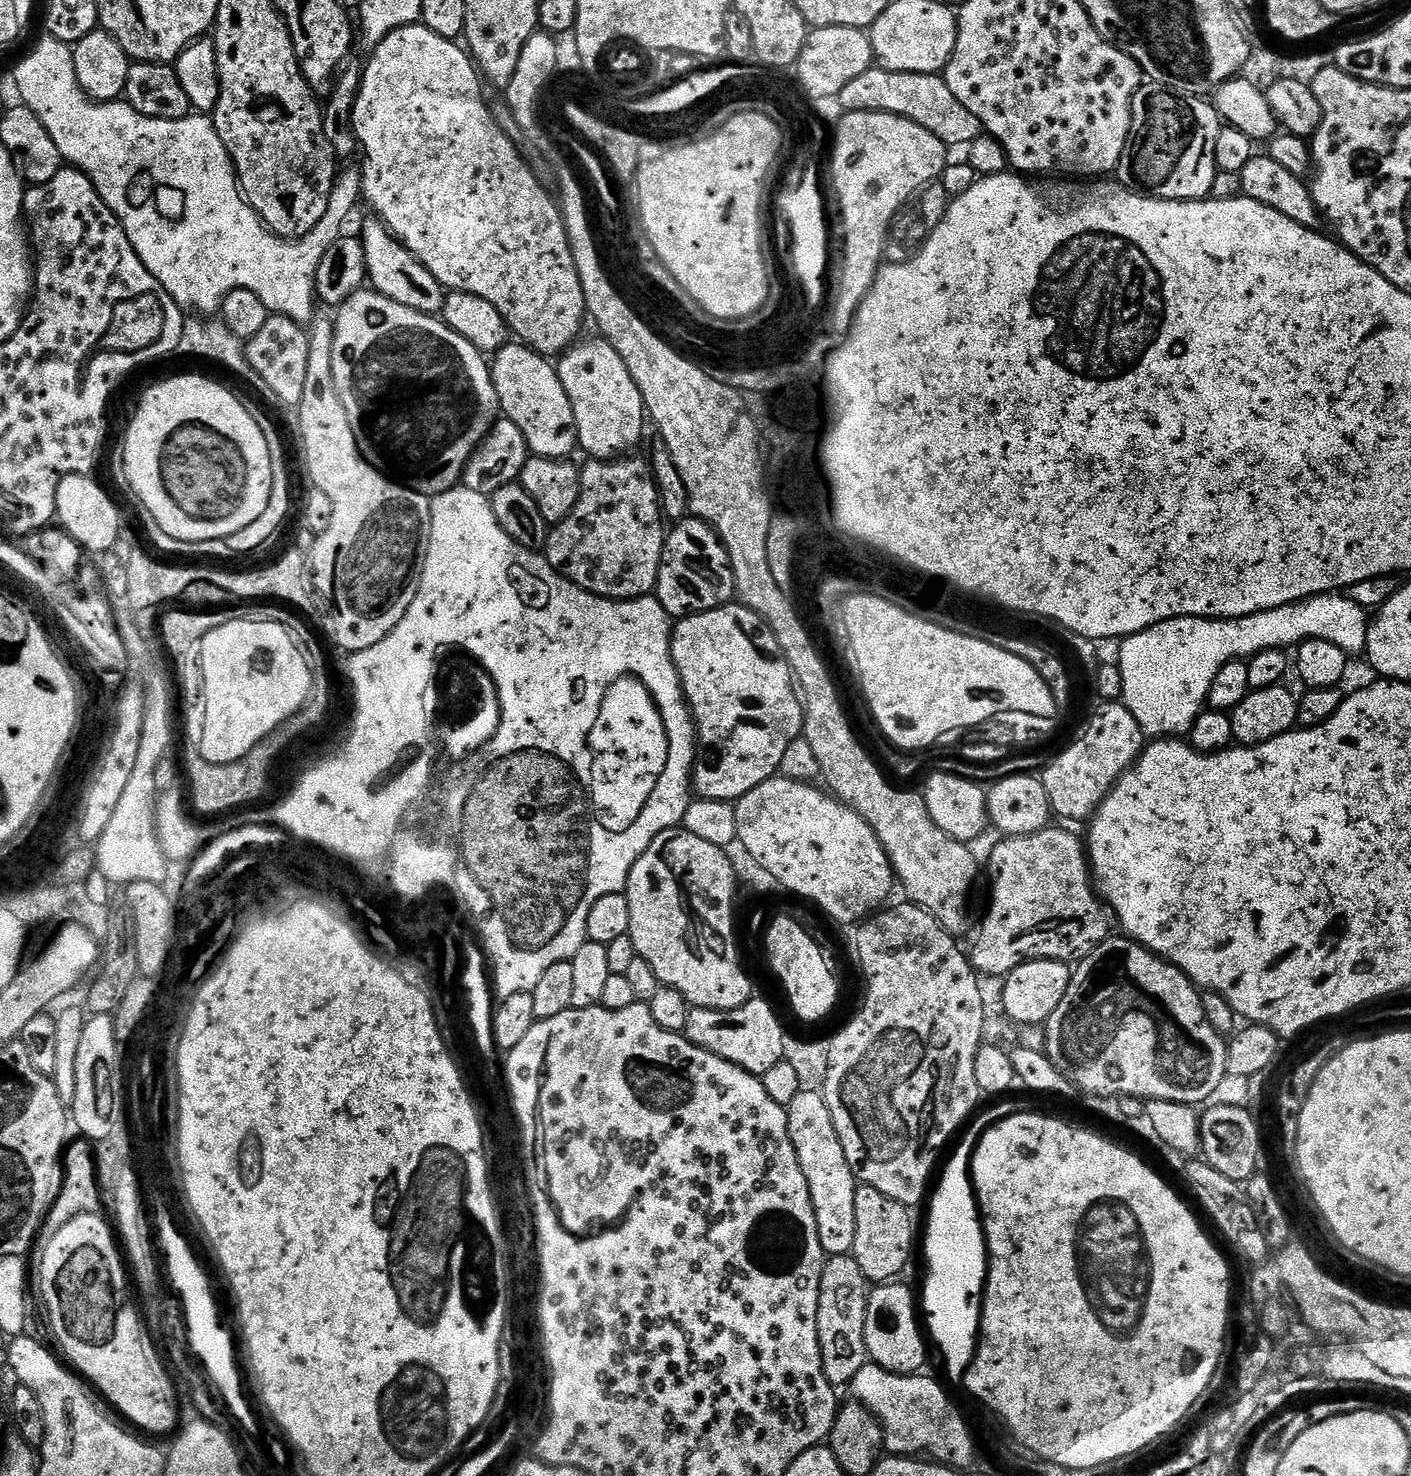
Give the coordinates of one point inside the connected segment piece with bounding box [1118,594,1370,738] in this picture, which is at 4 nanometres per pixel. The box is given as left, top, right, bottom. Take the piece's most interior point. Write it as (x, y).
(1166, 669)

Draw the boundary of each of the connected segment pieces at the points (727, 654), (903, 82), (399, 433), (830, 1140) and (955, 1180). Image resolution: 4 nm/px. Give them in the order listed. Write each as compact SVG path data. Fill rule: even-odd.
M729 602L722 608L715 608L709 612L700 612L697 616L686 616L675 621L672 629L672 661L676 672L680 676L680 687L684 689L684 698L688 701L688 707L692 713L694 727L696 730L696 753L690 777L691 787L695 795L702 800L727 800L735 802L742 799L754 786L762 786L762 782L771 780L773 776L781 771L780 763L788 752L792 740L800 740L804 731L804 706L797 689L794 687L792 669L788 667L784 659L780 643L776 640L767 624L760 619L757 612L751 612L739 602Z
M873 66L866 70L866 74L858 74L854 82L842 86L838 103L844 112L885 112L910 118L910 122L924 126L946 146L968 146L982 134L978 118L974 118L974 114L970 114L970 110L966 110L966 106L954 98L954 94L950 94L950 86L946 86L944 77L940 74L891 72Z
M361 290L353 294L347 302L339 305L335 309L334 312L334 323L336 325L336 333L332 336L332 381L334 382L334 386L338 390L338 398L342 402L342 410L346 414L346 418L348 419L348 425L350 426L350 430L354 434L354 438L358 442L358 446L360 447L360 453L363 454L365 460L368 461L369 464L374 465L379 472L384 473L385 476L415 490L417 493L425 494L424 492L428 492L427 494L435 494L438 492L445 492L447 488L457 487L458 481L464 475L464 467L468 465L468 458L472 455L473 452L476 451L480 446L480 441L484 439L487 432L492 428L494 423L494 415L492 416L492 408L494 412L494 393L492 390L492 369L490 367L489 361L486 359L485 353L479 352L476 347L473 346L470 342L466 342L466 338L462 338L457 334L454 330L450 330L447 328L443 322L443 319L437 318L435 315L419 312L418 310L410 310L406 306L402 306L398 302L394 302L390 298L386 298L382 295L381 292L377 292L375 290Z
M803 1090L797 1094L794 1102L790 1102L786 1107L788 1109L788 1133L794 1142L794 1150L798 1154L802 1174L806 1174L806 1182L810 1186L810 1198L818 1222L818 1242L822 1242L825 1257L847 1256L854 1246L854 1194L858 1181L846 1162L842 1144L838 1142L838 1136L830 1118L830 1110L826 1110L826 1102L820 1092Z
M954 1153L942 1172L943 1168L939 1173L940 1185L930 1196L932 1209L928 1212L928 1233L924 1236L924 1260L928 1263L928 1273L924 1276L922 1320L927 1335L930 1340L932 1335L948 1367L949 1378L960 1382L976 1357L982 1297L988 1277L988 1249L984 1243L981 1211L972 1187L969 1153Z

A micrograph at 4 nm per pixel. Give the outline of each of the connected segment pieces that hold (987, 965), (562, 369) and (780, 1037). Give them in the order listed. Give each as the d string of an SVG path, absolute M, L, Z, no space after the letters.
M1055 826L1046 827L1034 834L1026 834L1025 836L1004 836L993 846L992 853L988 856L988 912L988 921L985 922L984 929L977 934L976 941L972 944L972 952L970 948L970 959L977 973L984 975L985 972L986 975L997 976L997 978L1007 976L1019 964L1025 964L1028 960L1075 961L1077 958L1091 952L1097 944L1101 944L1103 940L1109 939L1110 936L1110 931L1108 932L1110 916L1105 905L1098 899L1097 893L1094 891L1093 881L1086 871L1086 852L1082 847L1081 837L1079 840L1074 833L1067 832L1064 828L1055 828Z
M603 338L595 339L573 343L559 357L555 370L574 410L579 451L589 452L587 455L593 460L610 460L635 449L632 447L644 432L646 413L642 394L634 378L630 378L630 370L626 370L626 362L622 362L618 350Z
M753 998L734 1010L710 1010L709 1008L692 1008L686 1018L683 1035L692 1044L713 1052L731 1064L737 1064L747 1072L761 1078L774 1066L784 1054L786 1033L776 1017L776 1012L764 1000Z

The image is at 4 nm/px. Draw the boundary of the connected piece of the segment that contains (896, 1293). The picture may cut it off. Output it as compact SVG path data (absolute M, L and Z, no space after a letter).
M880 1282L869 1291L866 1306L866 1350L871 1363L885 1368L887 1372L911 1376L923 1369L920 1367L924 1364L925 1337L922 1335L922 1324L918 1319L917 1297L915 1300L911 1290L900 1283Z

